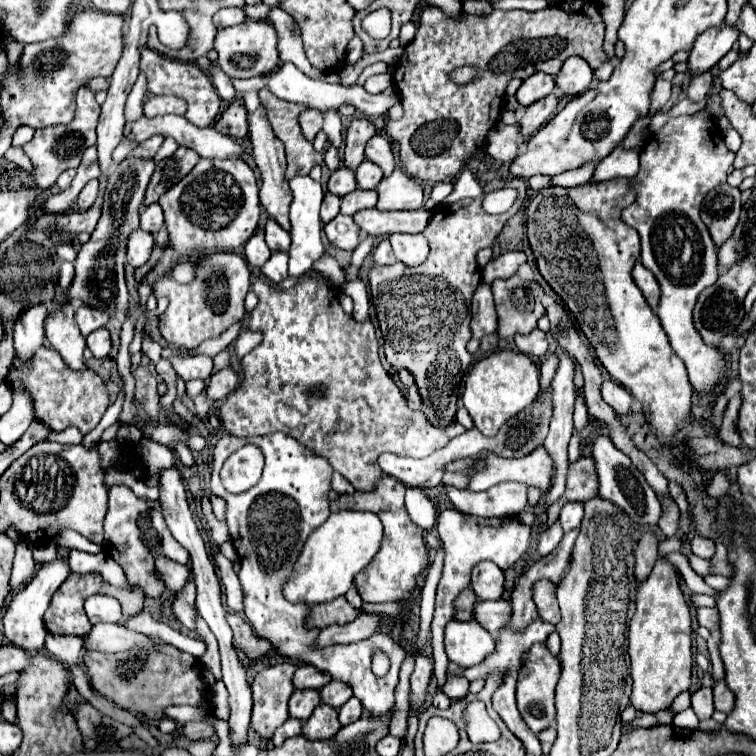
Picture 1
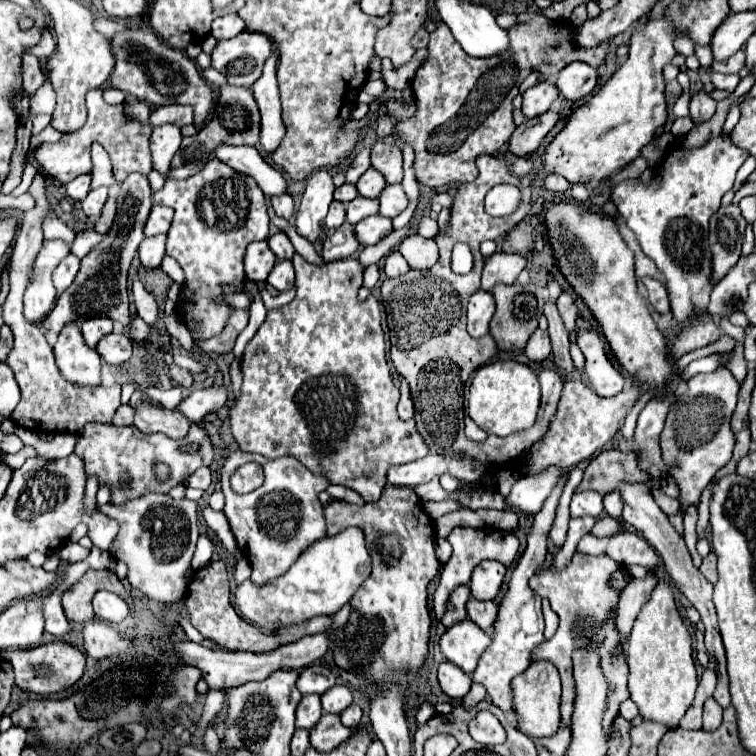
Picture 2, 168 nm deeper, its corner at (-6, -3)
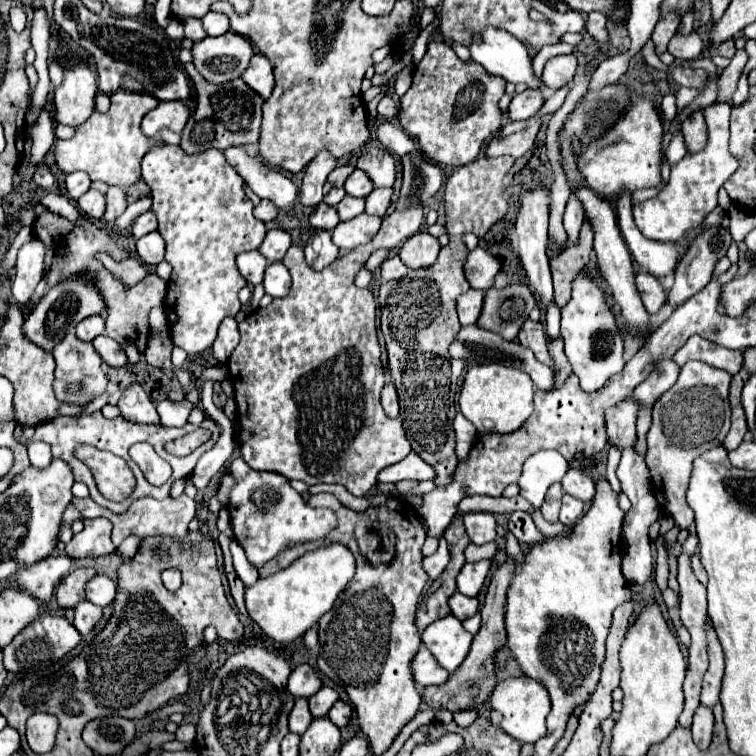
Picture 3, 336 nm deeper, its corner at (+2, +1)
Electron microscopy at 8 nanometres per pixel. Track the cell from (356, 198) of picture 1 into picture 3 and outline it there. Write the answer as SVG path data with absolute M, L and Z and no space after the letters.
M346 195L338 203L336 211L340 215L340 221L348 221L348 219L352 219L352 217L356 217L356 215L360 215L364 211L364 199L354 199L354 197Z

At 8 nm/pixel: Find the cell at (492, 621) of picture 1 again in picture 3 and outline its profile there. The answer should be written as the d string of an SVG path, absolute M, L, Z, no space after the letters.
M454 593L450 599L448 599L448 605L452 609L452 613L464 621L468 617L472 617L476 611L478 611L478 599L476 597L466 597L462 593Z

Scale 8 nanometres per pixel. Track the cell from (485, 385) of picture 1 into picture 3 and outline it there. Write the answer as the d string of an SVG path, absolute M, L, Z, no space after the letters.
M492 363L468 369L458 403L462 415L478 429L478 433L514 433L532 415L532 397L534 383L524 371Z

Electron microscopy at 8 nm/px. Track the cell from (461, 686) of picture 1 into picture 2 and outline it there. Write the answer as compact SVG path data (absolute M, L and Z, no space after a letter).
M442 663L438 667L438 681L442 691L452 699L462 699L472 685L470 675L466 675L460 667L454 667L452 663Z

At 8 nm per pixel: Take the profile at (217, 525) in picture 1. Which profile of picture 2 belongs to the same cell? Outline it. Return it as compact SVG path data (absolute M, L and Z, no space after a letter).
M200 467L196 473L190 475L190 479L188 479L188 487L196 487L196 489L206 491L206 489L210 487L210 481L212 481L210 469L208 469L208 467Z

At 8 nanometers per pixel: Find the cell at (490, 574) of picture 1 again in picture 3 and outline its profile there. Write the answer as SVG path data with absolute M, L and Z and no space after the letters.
M478 561L478 563L466 563L462 567L462 571L458 573L456 577L456 587L462 595L468 595L468 597L476 597L484 579L486 579L486 573L490 569L490 561Z

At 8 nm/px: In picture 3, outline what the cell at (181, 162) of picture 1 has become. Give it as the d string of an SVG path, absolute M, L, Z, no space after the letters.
M184 63L186 73L190 75L194 89L196 89L196 111L188 119L182 131L182 147L186 153L200 153L206 149L228 149L234 145L256 145L260 135L260 121L262 121L262 97L252 91L242 79L234 79L222 85L212 85L202 79L192 63Z

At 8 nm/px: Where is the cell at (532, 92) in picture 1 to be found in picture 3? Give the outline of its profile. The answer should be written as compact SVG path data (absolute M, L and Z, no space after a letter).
M522 91L522 93L514 95L514 99L508 107L508 117L512 121L526 121L526 119L534 117L542 105L544 105L544 99L542 99L542 95L538 95L538 91Z

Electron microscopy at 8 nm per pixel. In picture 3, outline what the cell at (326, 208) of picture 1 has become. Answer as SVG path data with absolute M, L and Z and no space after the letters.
M320 203L314 207L312 215L310 215L310 227L312 229L324 229L324 231L332 231L336 225L340 223L338 219L338 213L334 207L326 205L326 203Z

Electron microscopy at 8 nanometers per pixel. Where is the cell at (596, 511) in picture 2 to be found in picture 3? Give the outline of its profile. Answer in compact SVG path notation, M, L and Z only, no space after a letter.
M570 467L562 479L562 487L566 493L590 503L594 497L594 479L586 469Z

